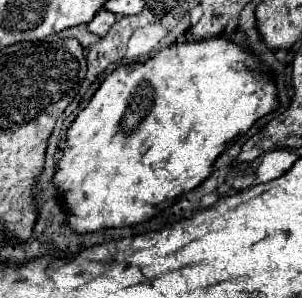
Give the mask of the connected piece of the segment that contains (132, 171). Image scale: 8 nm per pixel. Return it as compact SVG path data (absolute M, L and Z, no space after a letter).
M225 38L173 44L153 58L119 66L111 72L91 102L67 130L63 158L55 166L53 184L67 214L67 226L75 234L103 228L133 226L153 218L175 198L197 188L209 174L221 152L243 136L261 116L277 106L275 84L267 80L255 58Z

